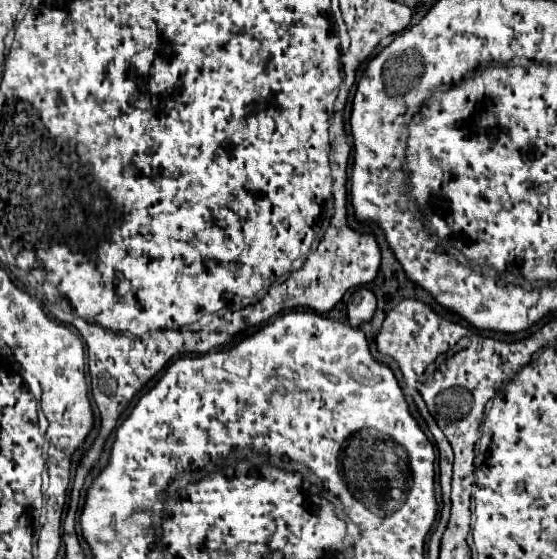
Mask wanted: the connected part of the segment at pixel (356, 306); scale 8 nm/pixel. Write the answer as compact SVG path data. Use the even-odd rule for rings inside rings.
M359 288L353 292L349 304L347 304L347 320L351 326L361 326L365 322L371 322L375 314L375 294L367 288Z

